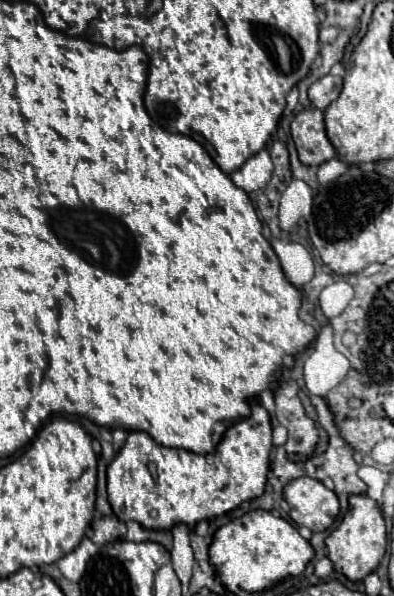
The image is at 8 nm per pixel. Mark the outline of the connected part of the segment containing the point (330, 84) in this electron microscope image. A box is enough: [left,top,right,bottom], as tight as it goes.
[308,74,342,110]

